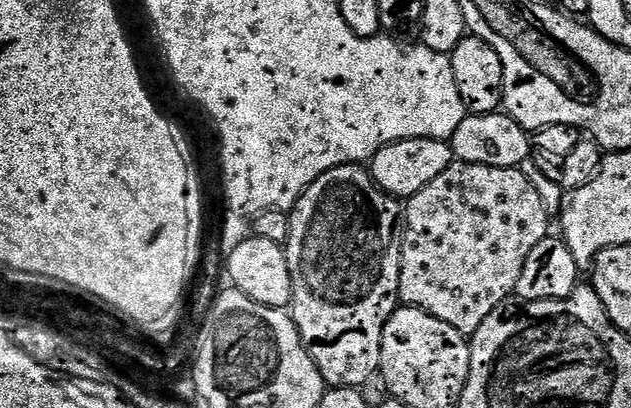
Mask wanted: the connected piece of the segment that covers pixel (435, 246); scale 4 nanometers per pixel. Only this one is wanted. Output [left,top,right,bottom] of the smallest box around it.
[399,161,551,337]

